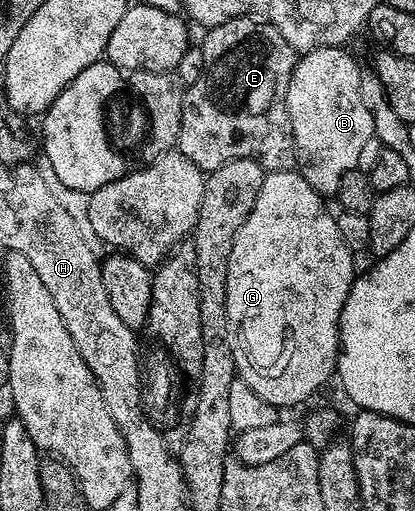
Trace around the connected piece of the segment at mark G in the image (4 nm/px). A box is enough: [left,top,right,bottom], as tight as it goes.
[227,170,357,409]

